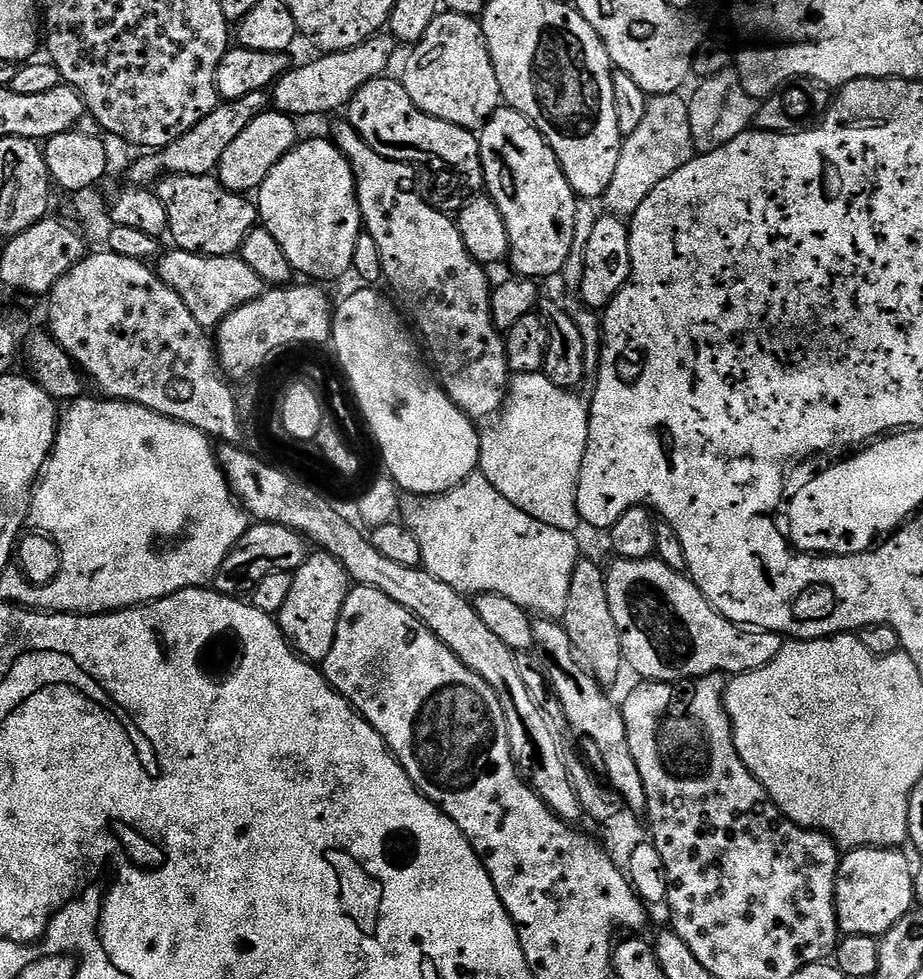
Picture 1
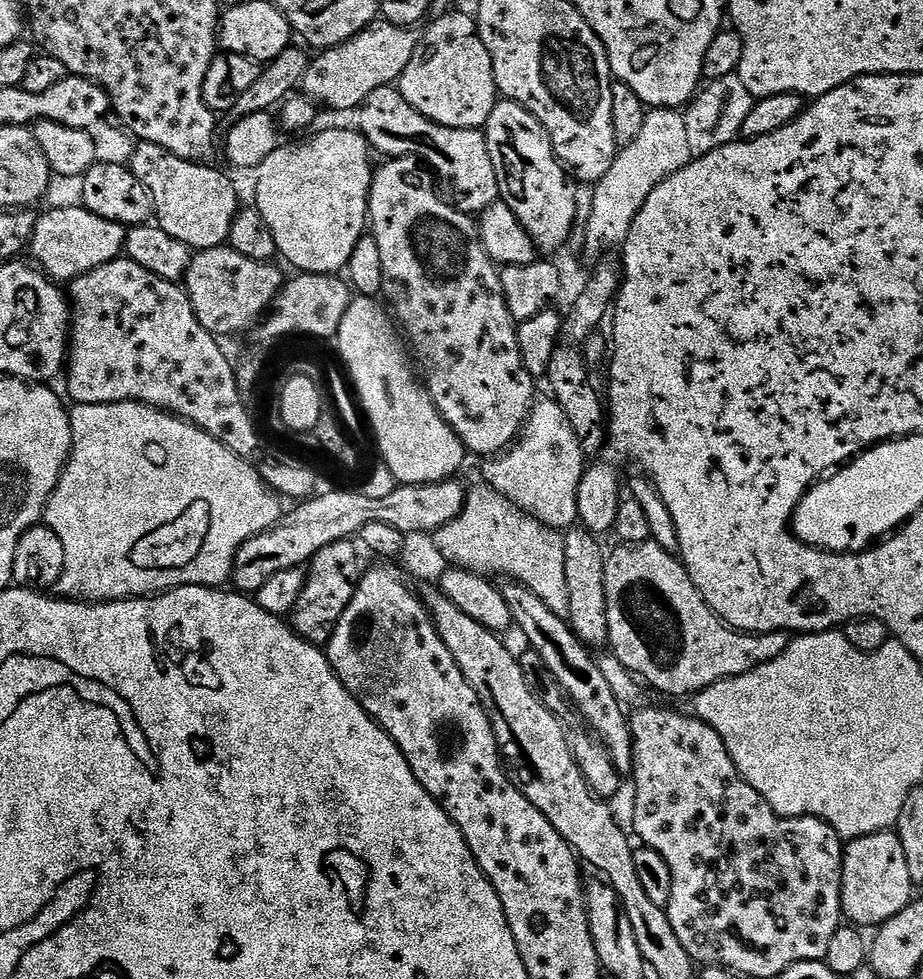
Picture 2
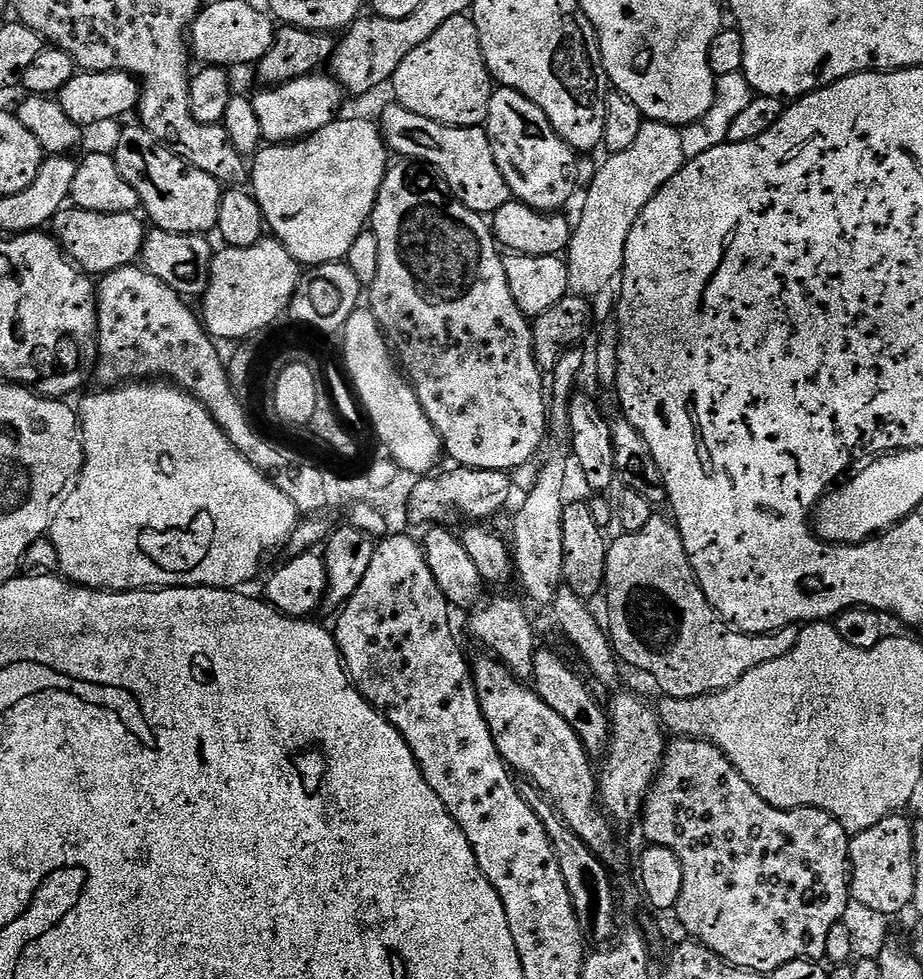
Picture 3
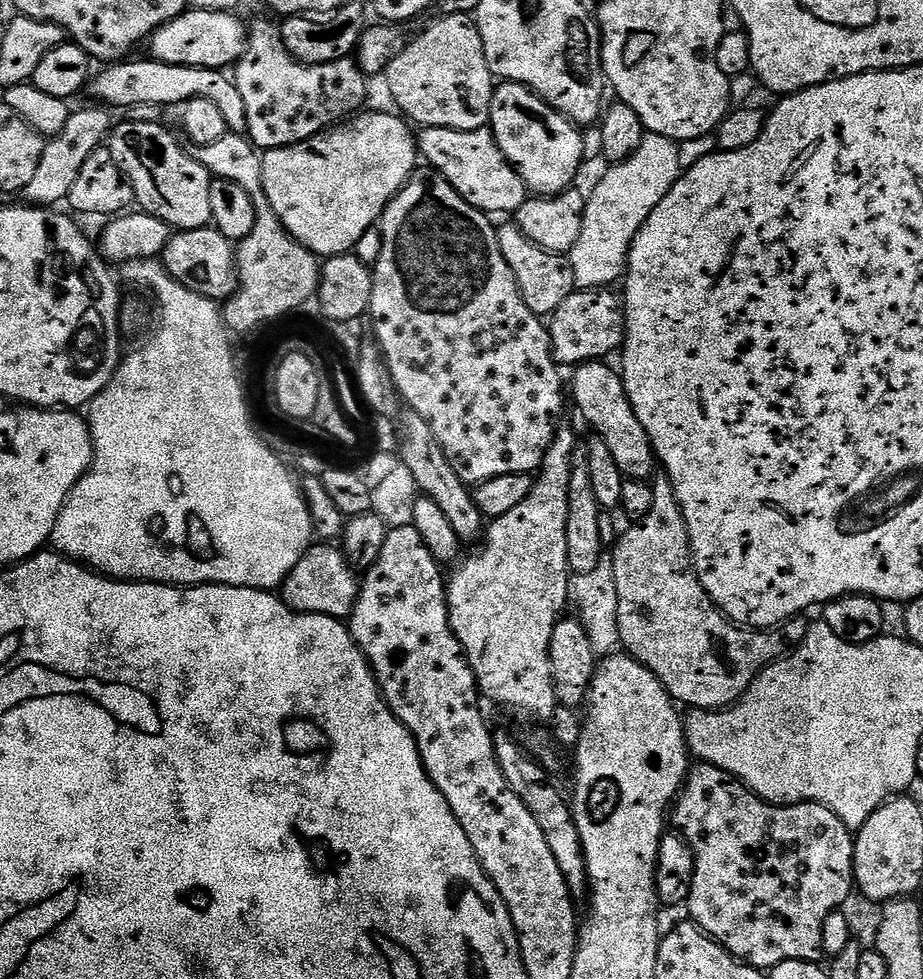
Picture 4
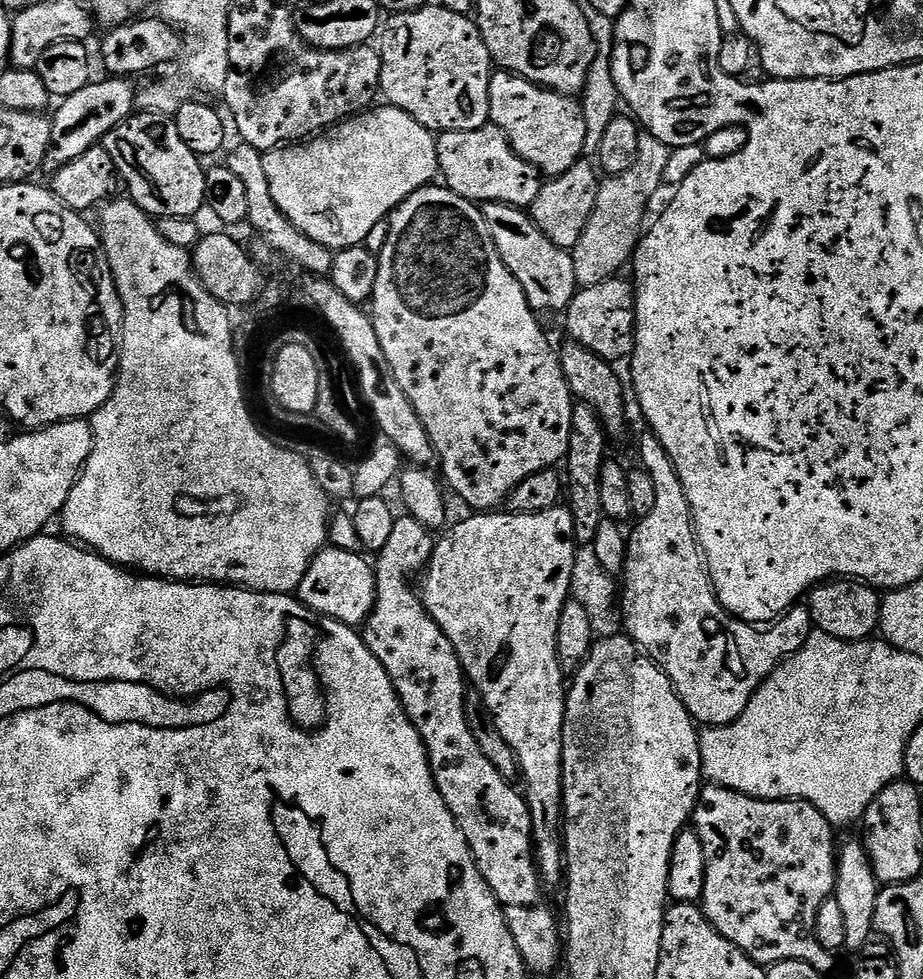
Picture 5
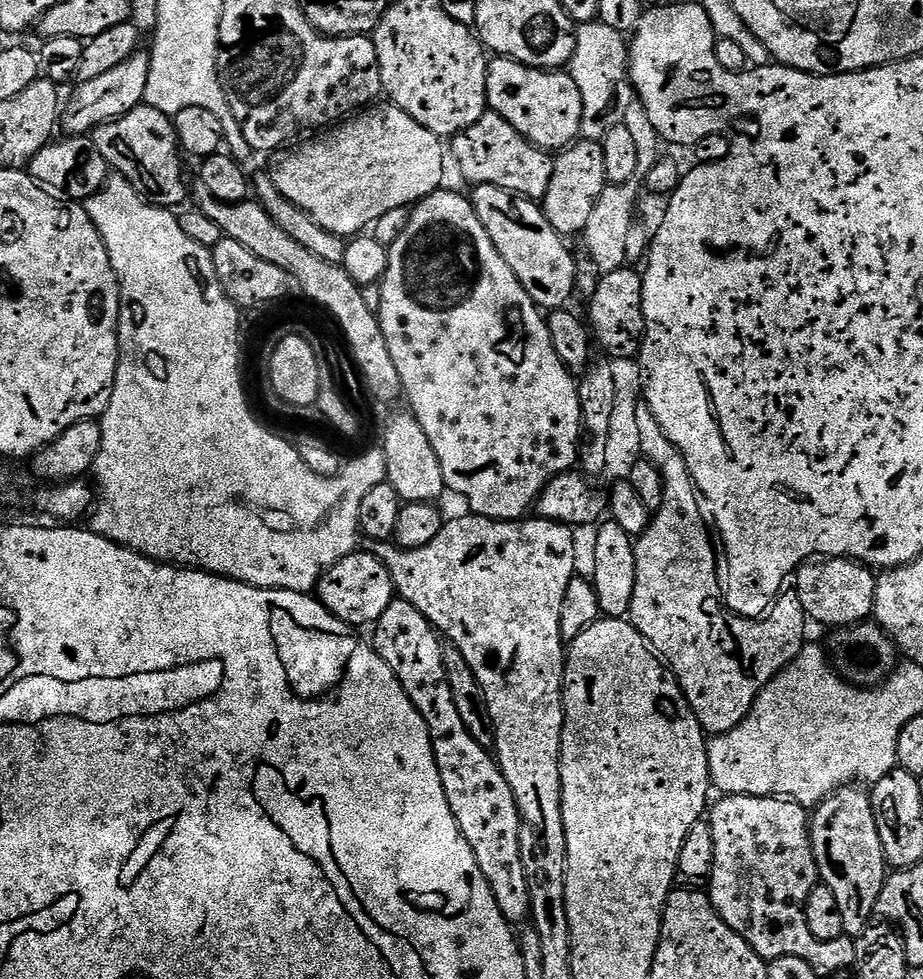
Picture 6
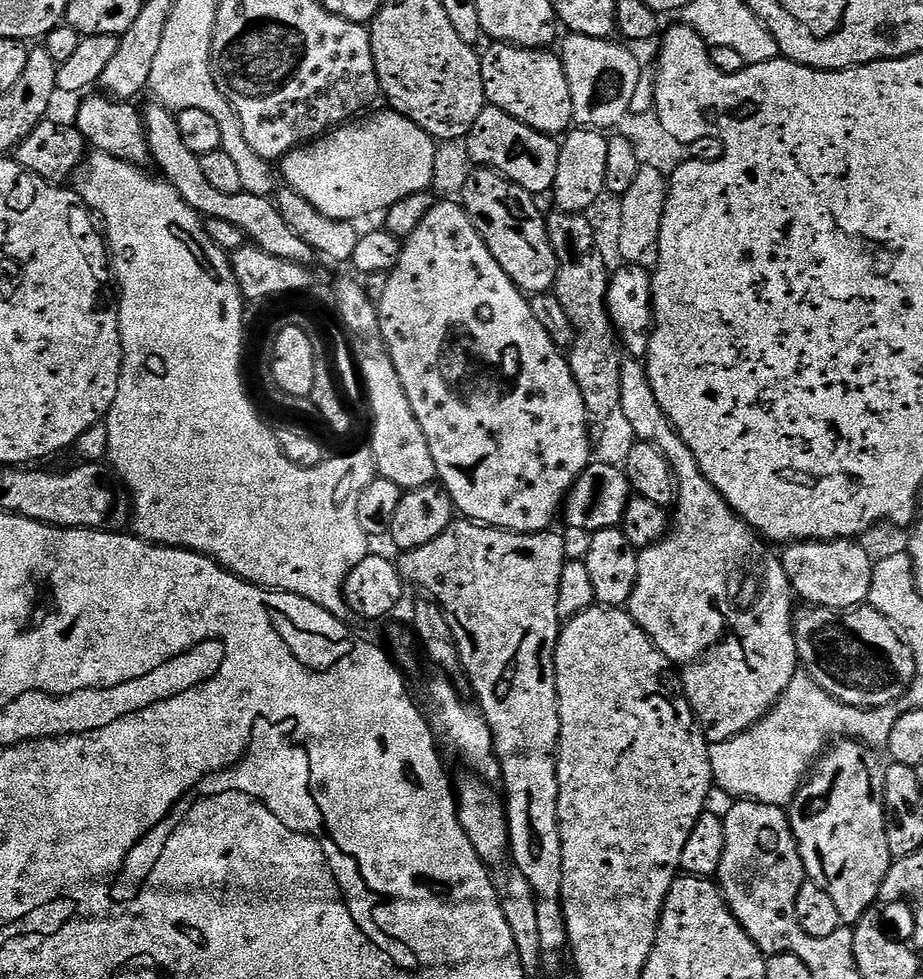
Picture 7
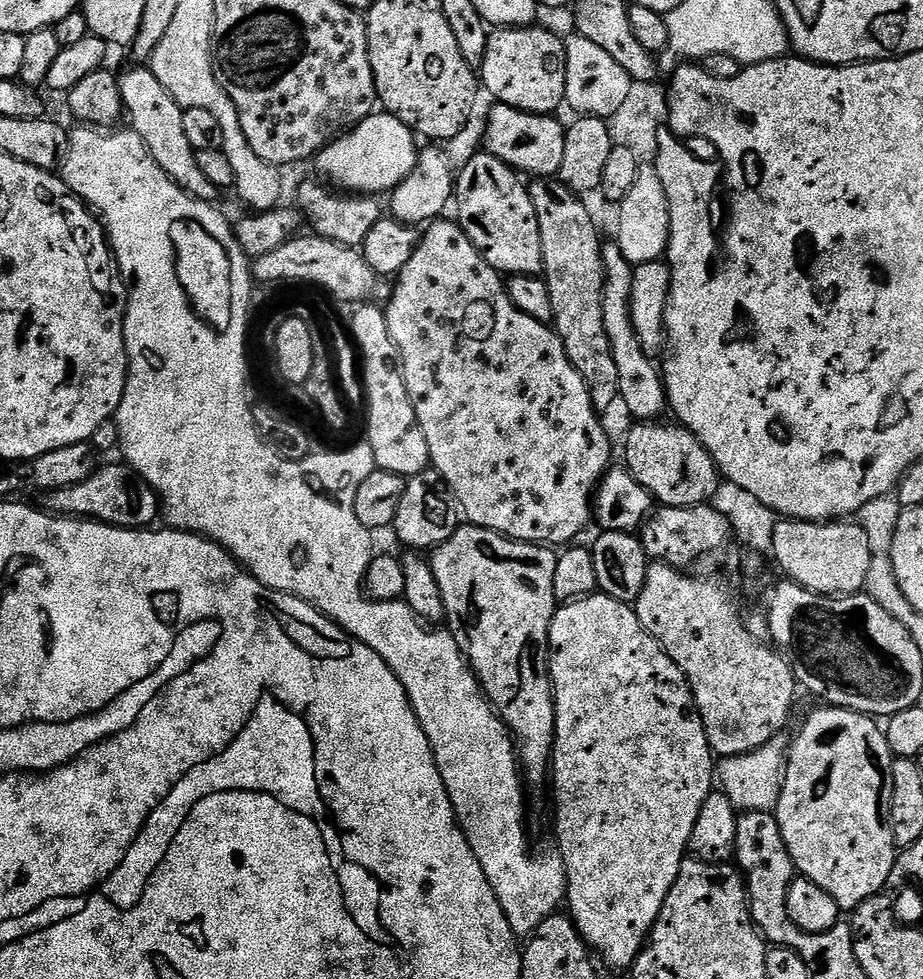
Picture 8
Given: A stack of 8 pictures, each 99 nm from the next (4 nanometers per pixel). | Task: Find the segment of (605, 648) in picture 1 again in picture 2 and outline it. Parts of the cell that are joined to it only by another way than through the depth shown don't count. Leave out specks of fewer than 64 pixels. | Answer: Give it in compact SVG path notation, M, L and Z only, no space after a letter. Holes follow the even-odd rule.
M573 526L567 529L564 536L566 583L570 592L570 606L567 621L572 626L577 638L589 646L595 644L608 644L608 603L606 602L606 574L604 573L605 549L600 549L600 544L595 535L583 526Z

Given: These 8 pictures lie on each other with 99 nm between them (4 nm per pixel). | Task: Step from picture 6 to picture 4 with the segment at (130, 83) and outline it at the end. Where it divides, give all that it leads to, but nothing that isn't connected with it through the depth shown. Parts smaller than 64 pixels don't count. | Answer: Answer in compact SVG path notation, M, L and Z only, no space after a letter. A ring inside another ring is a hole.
M92 106L96 108L76 108L71 118L62 126L57 136L51 137L44 145L42 162L34 174L32 181L24 187L22 200L28 206L60 206L65 203L78 178L78 170L94 154L96 148L101 147L108 139L108 133L114 127L113 113L104 106Z

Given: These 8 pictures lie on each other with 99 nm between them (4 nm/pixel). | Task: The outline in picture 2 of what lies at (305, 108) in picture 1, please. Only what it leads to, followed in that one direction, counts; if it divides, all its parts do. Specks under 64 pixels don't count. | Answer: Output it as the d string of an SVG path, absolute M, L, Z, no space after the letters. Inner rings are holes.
M380 18L363 28L354 38L311 57L304 75L303 91L313 100L340 112L359 109L374 90L395 85L410 66L418 36L412 28L403 28Z

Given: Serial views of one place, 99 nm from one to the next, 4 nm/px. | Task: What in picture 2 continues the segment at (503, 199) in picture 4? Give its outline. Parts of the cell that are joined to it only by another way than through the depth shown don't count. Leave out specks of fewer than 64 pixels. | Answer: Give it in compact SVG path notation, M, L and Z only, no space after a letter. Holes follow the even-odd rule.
M396 86L374 90L374 94L366 98L358 115L359 131L363 132L377 153L381 152L381 157L414 156L423 163L425 160L433 164L452 183L453 196L450 196L450 200L459 212L479 214L500 199L498 174L494 174L494 162L490 162L490 150L483 131L435 124L430 118L418 114L418 110L414 110L414 106L402 98Z

